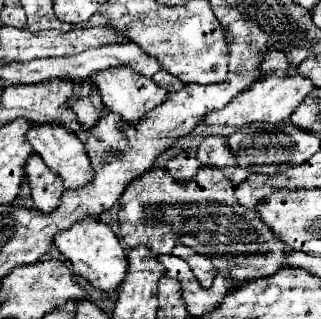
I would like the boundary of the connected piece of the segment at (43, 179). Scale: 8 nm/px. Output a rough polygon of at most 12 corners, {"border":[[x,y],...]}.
{"border":[[36,153],[26,163],[34,207],[50,213],[64,191]]}

